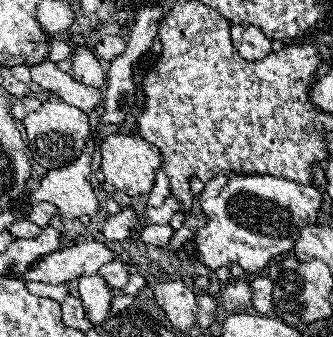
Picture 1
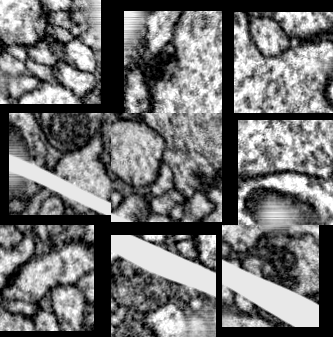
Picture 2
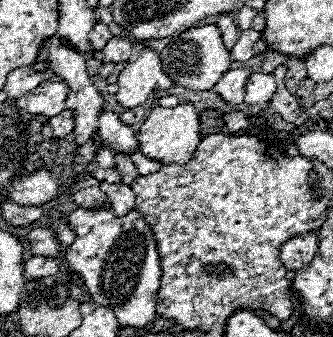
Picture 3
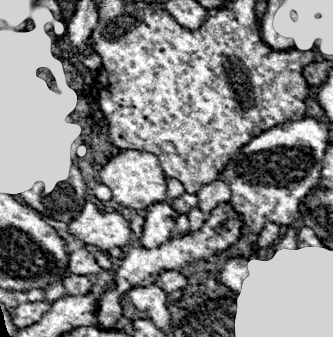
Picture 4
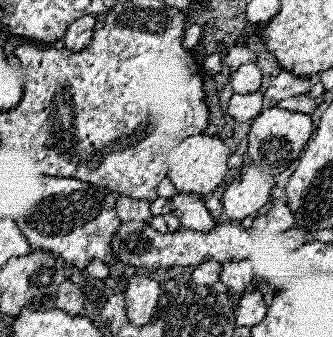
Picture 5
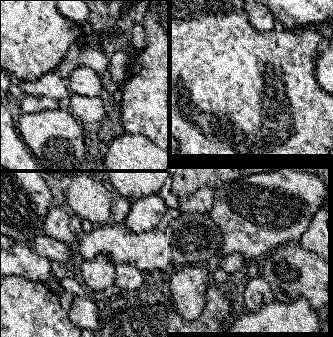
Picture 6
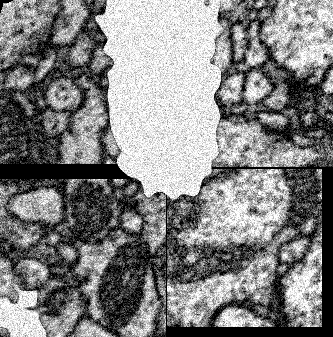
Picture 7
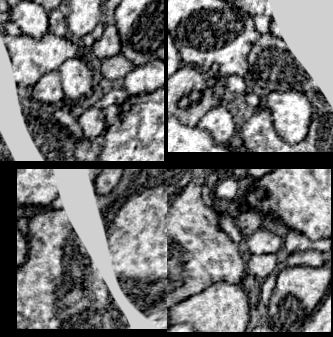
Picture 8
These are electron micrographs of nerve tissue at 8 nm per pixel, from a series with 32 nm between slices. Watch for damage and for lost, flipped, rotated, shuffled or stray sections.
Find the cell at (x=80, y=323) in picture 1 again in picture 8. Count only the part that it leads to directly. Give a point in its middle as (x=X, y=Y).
(x=91, y=120)

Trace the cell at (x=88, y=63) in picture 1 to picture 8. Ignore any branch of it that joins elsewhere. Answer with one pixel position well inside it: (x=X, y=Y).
(x=264, y=242)

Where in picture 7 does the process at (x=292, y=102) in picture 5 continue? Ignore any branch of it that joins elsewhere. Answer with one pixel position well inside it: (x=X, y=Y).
(x=239, y=34)

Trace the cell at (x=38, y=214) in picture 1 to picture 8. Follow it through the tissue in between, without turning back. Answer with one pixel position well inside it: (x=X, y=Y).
(x=108, y=45)

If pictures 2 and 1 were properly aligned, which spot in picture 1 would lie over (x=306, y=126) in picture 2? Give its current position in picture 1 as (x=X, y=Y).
(x=285, y=133)

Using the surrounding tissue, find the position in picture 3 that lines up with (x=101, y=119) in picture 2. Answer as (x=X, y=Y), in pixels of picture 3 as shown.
(x=192, y=89)

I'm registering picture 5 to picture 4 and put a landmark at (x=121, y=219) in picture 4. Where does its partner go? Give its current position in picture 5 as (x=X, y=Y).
(x=228, y=195)

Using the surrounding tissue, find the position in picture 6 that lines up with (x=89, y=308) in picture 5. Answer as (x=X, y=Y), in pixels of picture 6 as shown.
(x=238, y=303)

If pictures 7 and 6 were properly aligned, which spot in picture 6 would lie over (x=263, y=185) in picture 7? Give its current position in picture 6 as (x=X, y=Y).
(x=196, y=45)

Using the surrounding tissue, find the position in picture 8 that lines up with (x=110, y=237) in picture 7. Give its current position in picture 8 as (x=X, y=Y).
(x=253, y=46)

